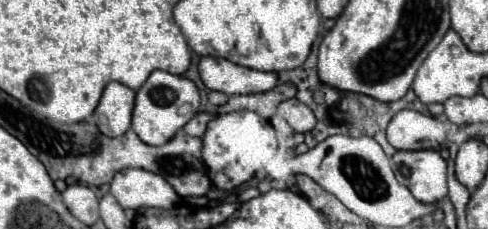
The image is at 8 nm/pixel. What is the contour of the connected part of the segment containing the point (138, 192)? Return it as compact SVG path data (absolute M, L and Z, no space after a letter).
M125 168L115 174L109 192L117 198L123 208L171 208L179 202L175 190L167 184L167 180L159 174Z

